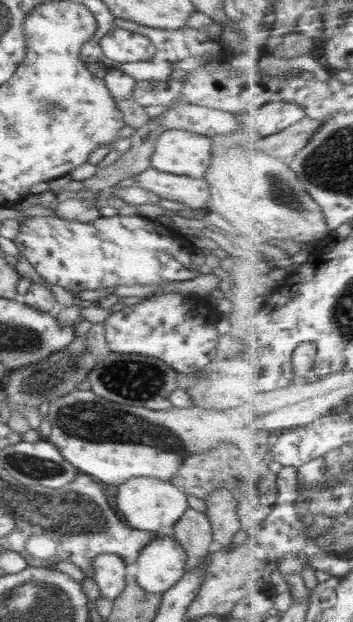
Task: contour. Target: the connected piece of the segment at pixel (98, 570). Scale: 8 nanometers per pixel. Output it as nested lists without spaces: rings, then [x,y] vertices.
[[[102,554],[93,559],[92,579],[100,590],[100,596],[114,600],[120,596],[126,585],[125,577],[132,570],[120,555]]]

